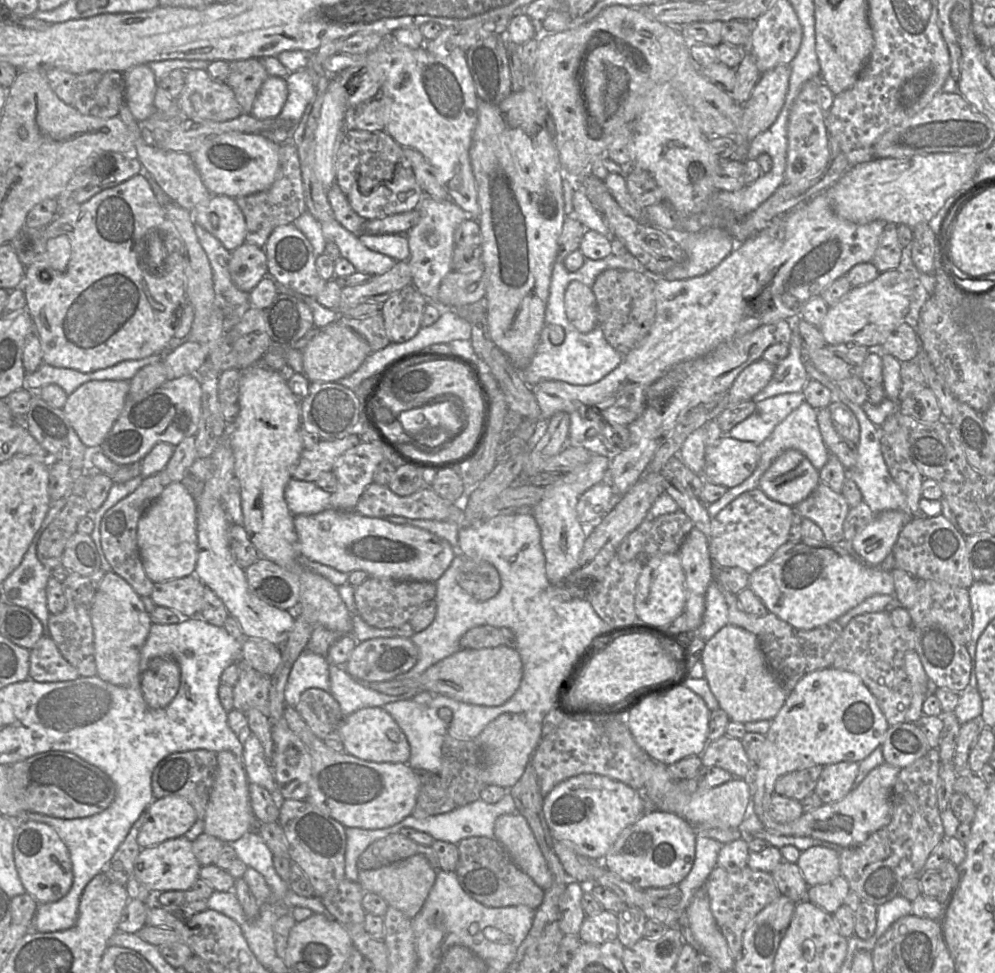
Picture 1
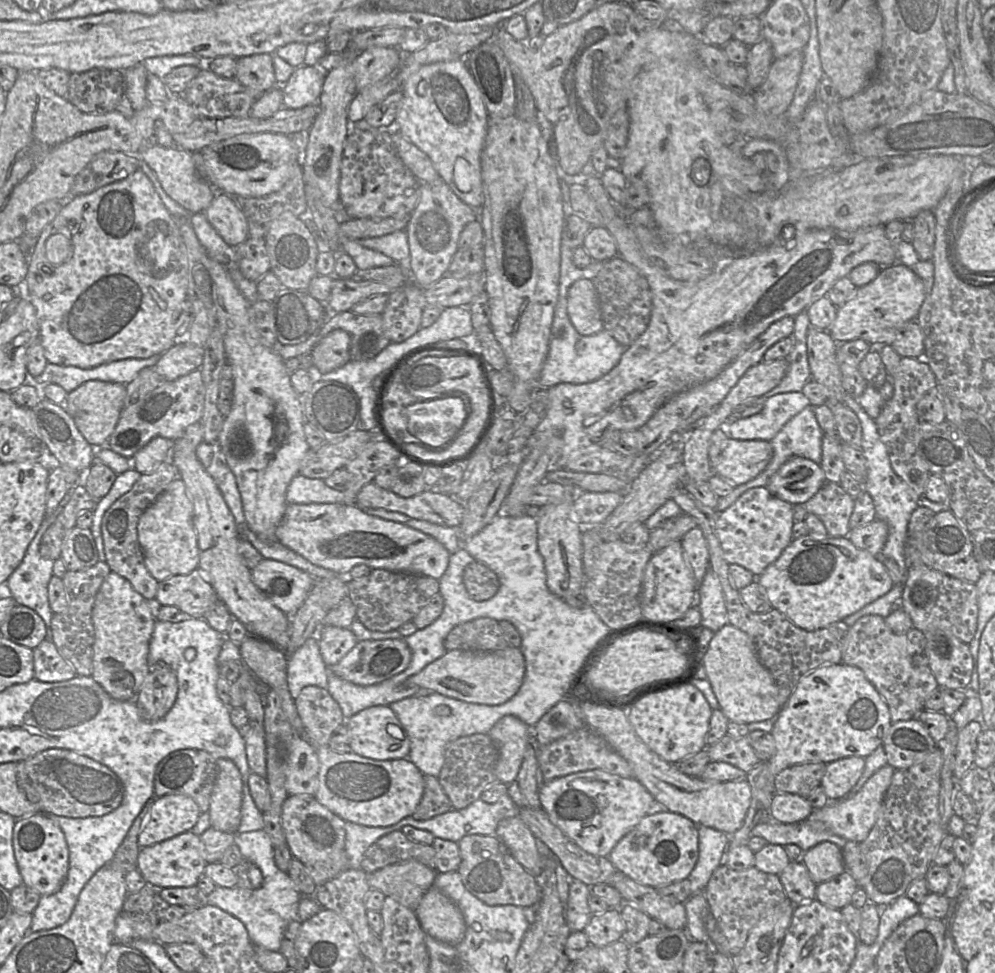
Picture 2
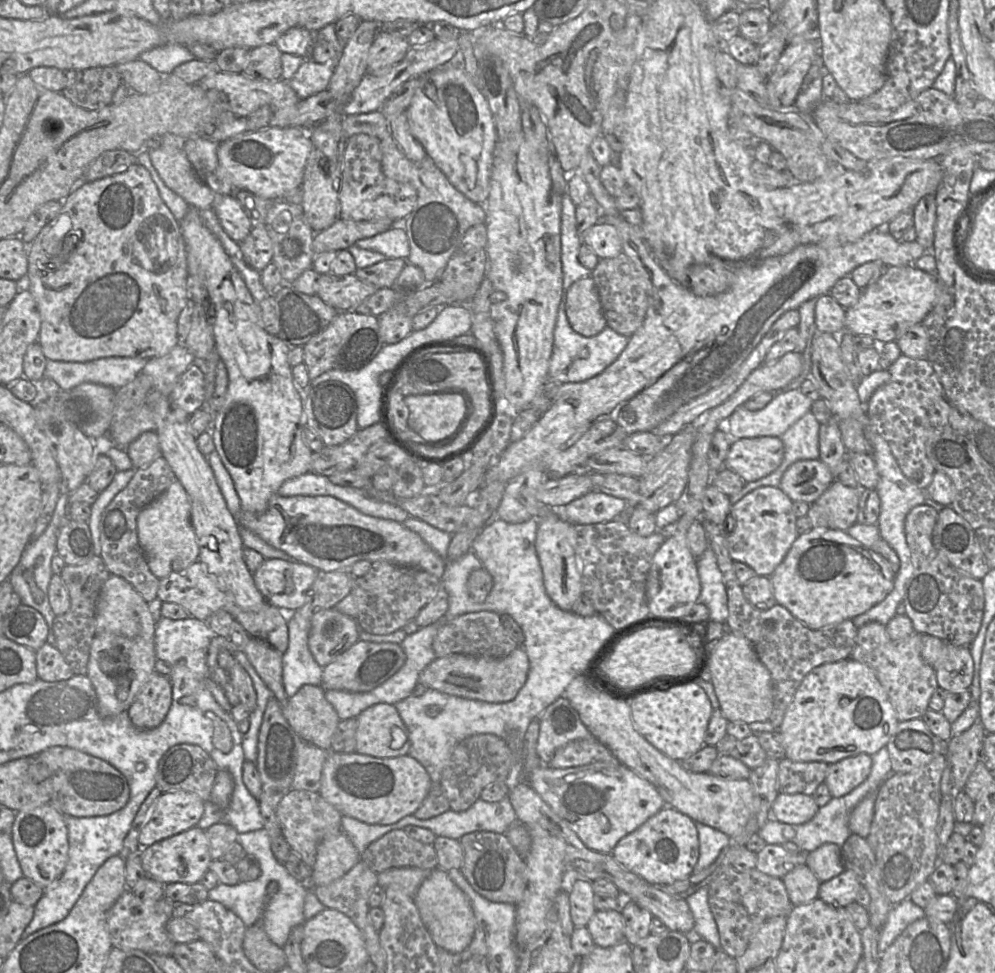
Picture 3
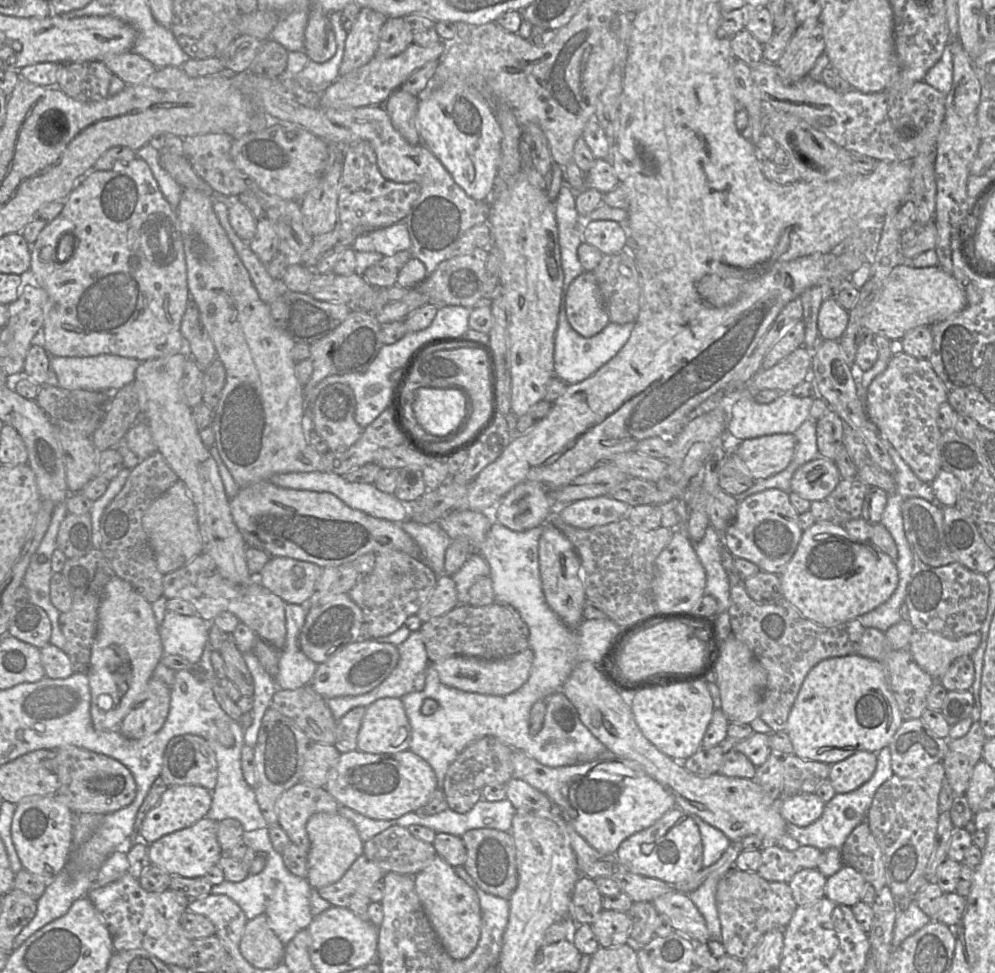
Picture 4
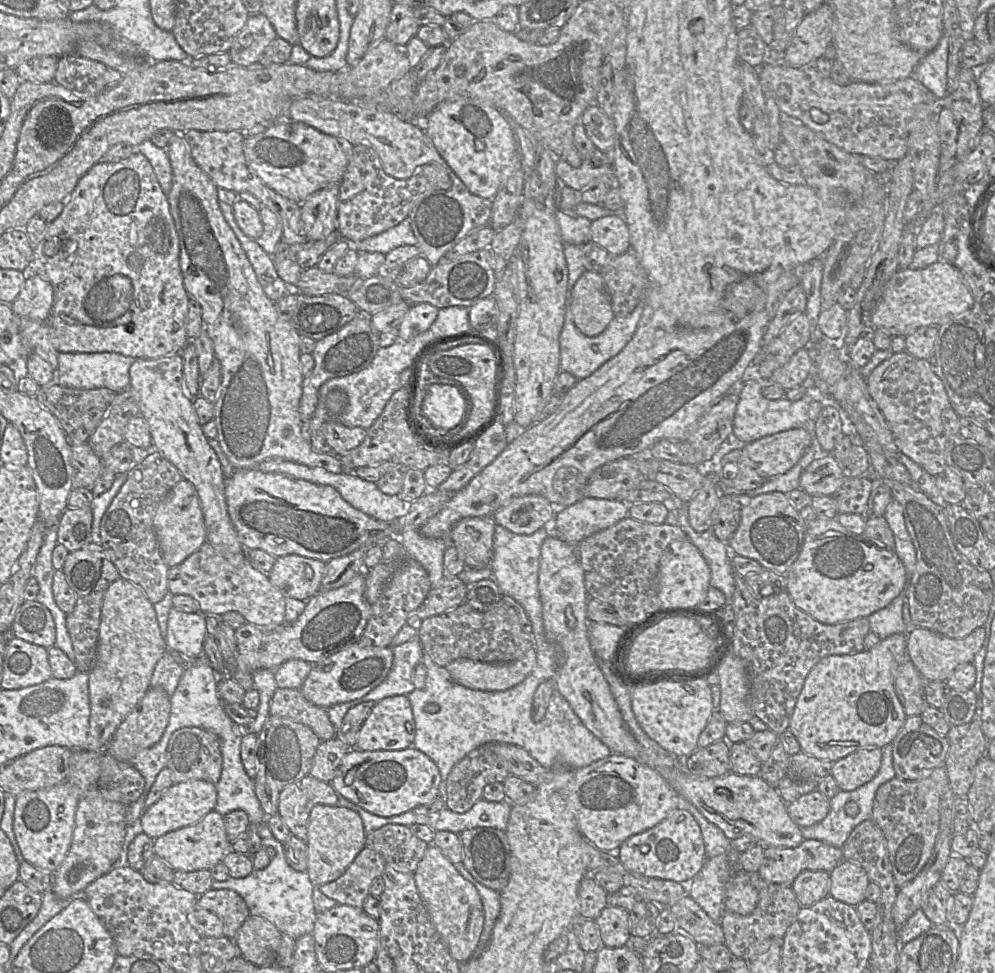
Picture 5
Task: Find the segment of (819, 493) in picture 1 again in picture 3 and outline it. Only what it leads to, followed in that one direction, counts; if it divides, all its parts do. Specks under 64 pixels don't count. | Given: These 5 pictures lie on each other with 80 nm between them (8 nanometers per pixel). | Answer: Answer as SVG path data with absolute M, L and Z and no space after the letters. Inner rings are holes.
M834 480L828 489L814 502L824 510L829 524L828 528L847 531L857 523L860 489L867 488L851 488L843 485L839 480Z

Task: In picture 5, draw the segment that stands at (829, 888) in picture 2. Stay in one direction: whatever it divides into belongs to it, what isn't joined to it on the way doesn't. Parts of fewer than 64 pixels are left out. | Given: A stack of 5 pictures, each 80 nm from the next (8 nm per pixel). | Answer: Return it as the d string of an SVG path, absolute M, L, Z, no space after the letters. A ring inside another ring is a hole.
M843 860L829 874L830 896L854 907L866 900L871 881L861 865Z

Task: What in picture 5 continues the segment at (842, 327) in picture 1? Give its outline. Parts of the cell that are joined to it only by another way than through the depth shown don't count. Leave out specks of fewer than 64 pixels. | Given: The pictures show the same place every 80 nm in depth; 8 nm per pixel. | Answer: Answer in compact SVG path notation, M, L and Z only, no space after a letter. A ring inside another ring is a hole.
M939 260L922 269L899 269L886 284L880 300L871 315L870 322L875 329L882 329L891 336L906 337L921 327L939 327L969 311L974 304L973 296L960 271L953 265Z

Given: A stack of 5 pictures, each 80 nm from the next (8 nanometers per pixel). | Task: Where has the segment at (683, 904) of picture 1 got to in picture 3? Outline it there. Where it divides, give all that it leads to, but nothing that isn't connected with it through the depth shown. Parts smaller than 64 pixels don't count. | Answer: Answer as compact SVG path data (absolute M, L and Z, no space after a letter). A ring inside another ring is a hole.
M695 822L695 825L699 840L699 857L692 874L697 874L711 865L729 841L728 835L713 827L700 822Z

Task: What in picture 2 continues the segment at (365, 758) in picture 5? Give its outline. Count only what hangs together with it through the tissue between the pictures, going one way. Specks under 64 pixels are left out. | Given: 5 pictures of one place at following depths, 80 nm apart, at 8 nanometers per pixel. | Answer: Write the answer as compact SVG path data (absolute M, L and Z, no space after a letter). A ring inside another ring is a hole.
M315 746L319 759L318 788L315 798L344 821L370 827L387 827L412 816L424 792L424 774L407 757L395 760L374 760L353 752L337 753L328 746Z

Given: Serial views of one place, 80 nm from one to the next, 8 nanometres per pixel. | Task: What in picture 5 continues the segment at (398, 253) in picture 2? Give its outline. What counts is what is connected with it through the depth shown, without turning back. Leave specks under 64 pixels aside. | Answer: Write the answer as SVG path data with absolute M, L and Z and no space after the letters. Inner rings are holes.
M408 217L395 227L356 244L352 244L359 253L378 252L385 255L391 250L404 245L417 246L417 239L412 231Z

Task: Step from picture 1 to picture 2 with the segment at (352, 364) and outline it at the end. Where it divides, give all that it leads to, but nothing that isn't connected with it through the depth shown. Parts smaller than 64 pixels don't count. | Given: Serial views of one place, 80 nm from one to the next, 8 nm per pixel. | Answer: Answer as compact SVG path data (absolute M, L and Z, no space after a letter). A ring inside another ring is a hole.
M336 329L322 338L311 350L315 374L338 369L350 361L351 339L348 332Z

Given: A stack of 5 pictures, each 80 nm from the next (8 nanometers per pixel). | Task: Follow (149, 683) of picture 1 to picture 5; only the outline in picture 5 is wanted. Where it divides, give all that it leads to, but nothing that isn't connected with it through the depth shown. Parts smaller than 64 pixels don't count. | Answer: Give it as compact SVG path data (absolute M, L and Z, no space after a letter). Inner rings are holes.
M150 687L138 704L118 726L105 751L121 762L130 762L140 751L157 743L169 721L170 696L162 689Z

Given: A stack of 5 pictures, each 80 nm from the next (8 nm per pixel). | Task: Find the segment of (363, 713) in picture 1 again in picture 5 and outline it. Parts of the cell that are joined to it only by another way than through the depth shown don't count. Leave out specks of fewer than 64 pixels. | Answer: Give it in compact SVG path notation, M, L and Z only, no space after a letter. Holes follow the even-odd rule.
M408 695L378 701L364 721L355 748L394 751L413 746L415 722Z

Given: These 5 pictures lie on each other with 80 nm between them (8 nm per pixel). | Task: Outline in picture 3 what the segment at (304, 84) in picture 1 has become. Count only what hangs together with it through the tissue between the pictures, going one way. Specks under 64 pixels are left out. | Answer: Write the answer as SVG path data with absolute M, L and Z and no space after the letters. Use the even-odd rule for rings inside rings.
M337 53L333 60L325 63L317 63L309 58L304 58L288 82L300 100L327 89L339 58L340 53Z

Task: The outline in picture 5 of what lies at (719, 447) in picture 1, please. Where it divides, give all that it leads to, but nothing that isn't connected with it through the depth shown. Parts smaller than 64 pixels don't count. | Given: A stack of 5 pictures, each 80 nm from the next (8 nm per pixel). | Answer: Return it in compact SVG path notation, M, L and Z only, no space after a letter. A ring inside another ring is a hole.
M811 427L794 428L745 444L748 457L765 479L789 471L813 444Z

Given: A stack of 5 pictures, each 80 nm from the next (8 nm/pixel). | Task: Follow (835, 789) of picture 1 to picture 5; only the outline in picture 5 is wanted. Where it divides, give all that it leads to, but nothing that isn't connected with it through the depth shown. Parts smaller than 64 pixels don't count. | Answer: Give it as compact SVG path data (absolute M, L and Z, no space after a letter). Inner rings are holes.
M862 747L832 764L831 775L840 790L852 791L874 778L881 766L882 750Z

